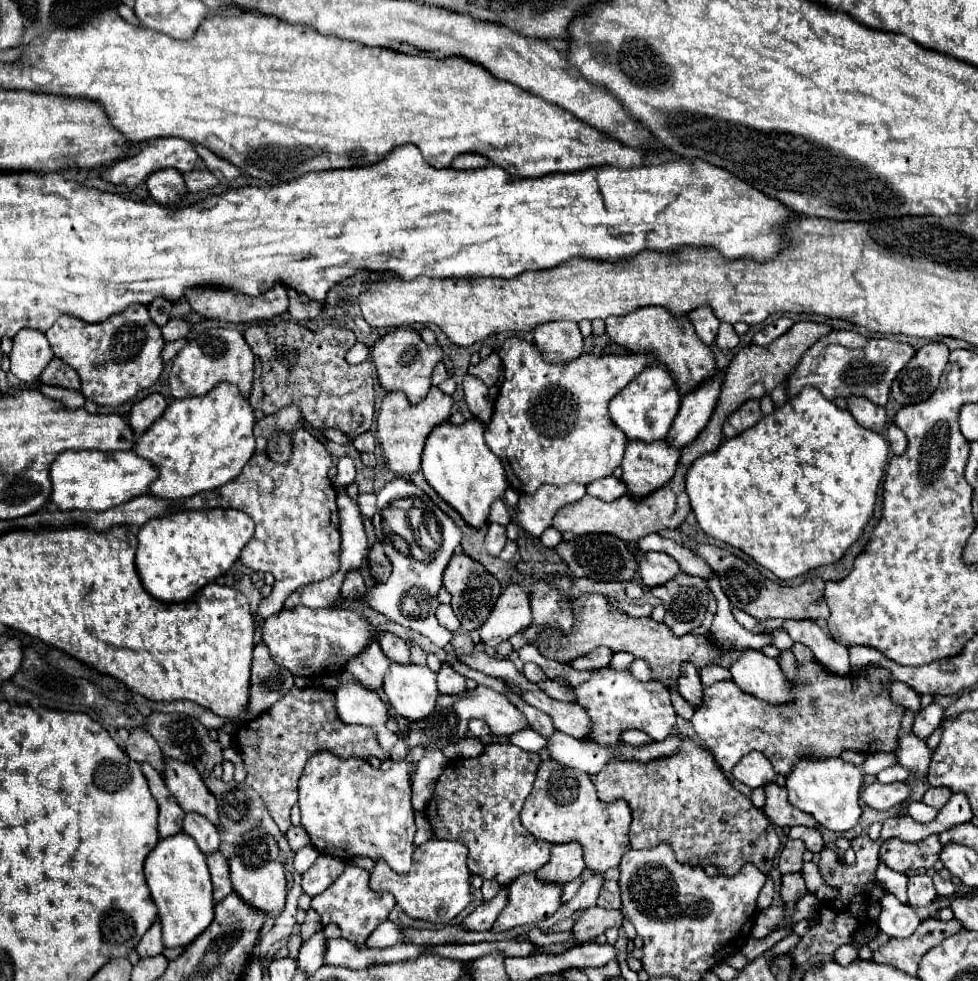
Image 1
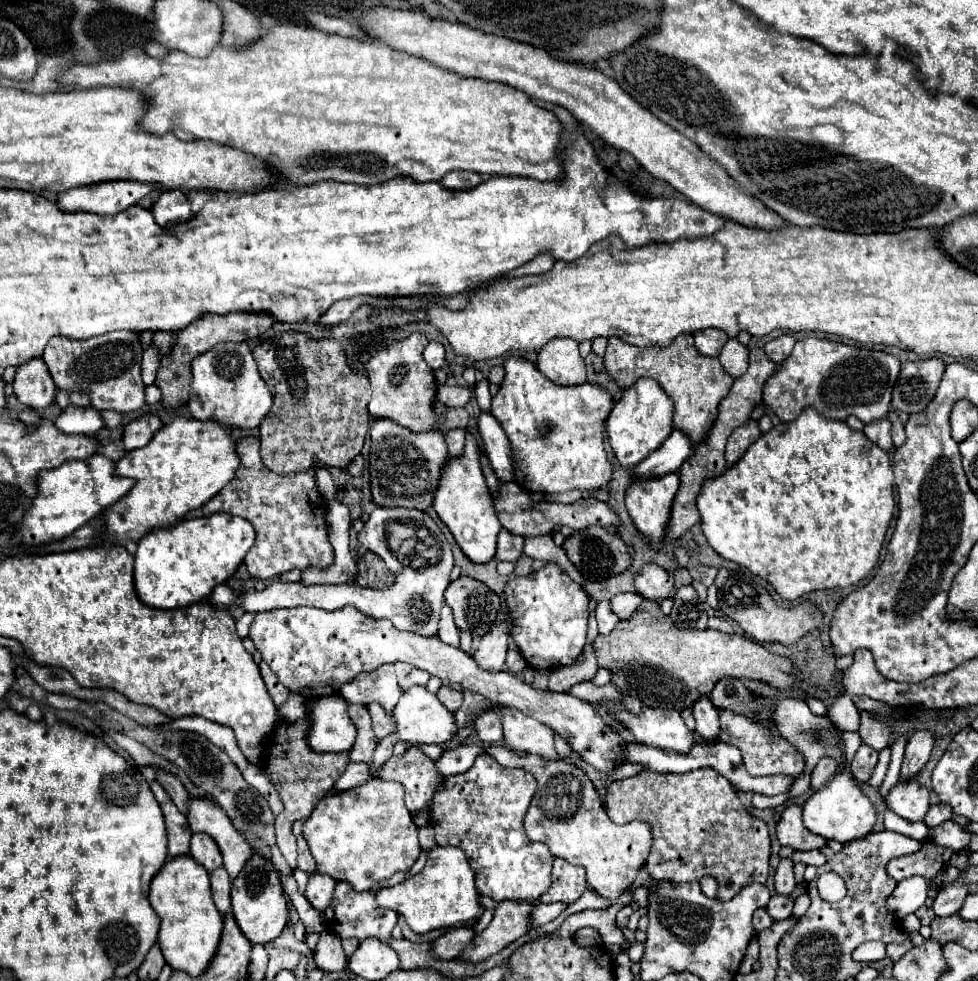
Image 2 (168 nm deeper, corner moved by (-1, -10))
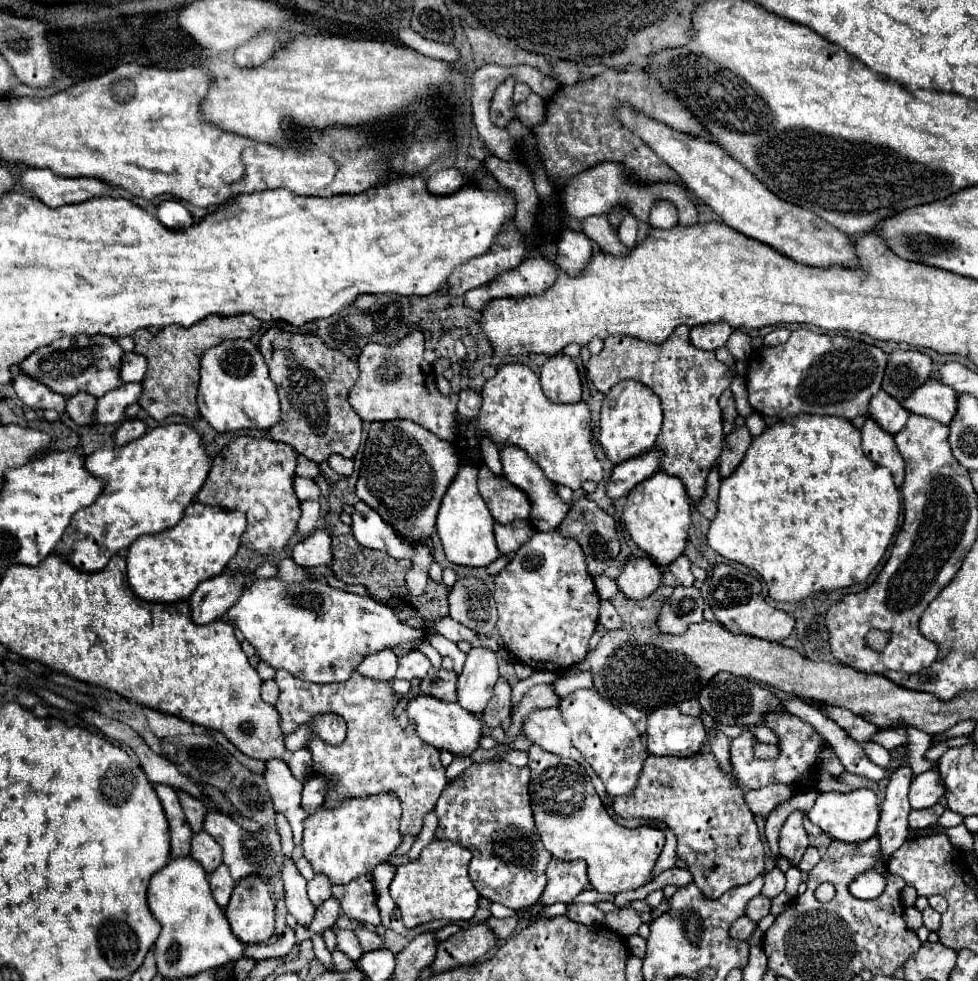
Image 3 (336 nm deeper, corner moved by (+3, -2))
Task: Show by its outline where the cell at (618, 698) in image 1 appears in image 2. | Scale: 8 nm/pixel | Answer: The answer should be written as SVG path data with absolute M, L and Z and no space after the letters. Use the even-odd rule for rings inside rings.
M620 705L616 707L616 715L622 719L626 729L636 735L638 743L678 753L688 753L692 745L698 743L694 731L686 727L678 711L646 707L640 715L632 715Z

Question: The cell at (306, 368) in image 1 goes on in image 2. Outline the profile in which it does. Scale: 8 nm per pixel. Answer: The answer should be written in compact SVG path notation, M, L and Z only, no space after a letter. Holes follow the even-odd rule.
M280 333L254 347L260 375L274 395L274 405L260 425L262 461L276 473L308 471L316 465L348 467L362 451L370 415L370 383L346 365L334 339L310 339L304 333Z

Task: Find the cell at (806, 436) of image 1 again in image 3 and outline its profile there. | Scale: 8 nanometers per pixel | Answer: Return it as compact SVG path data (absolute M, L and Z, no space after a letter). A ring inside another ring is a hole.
M800 413L796 417L782 419L770 427L766 427L758 437L752 439L742 463L736 467L736 471L732 475L722 479L720 493L718 493L718 511L710 523L706 537L708 537L708 545L724 559L742 563L742 565L758 571L762 575L762 579L768 583L766 585L768 595L774 601L800 601L804 597L810 597L816 591L834 591L834 589L850 587L852 583L864 581L874 571L878 561L882 559L894 531L898 529L898 517L900 517L900 491L894 485L892 473L886 467L868 461L868 457L862 453L860 431L844 417L828 417L828 415L818 417L818 415Z

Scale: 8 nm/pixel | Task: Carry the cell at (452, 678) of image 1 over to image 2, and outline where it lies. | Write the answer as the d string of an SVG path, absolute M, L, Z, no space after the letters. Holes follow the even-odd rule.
M442 685L438 691L436 691L436 697L442 701L442 705L448 709L448 711L458 711L460 705L462 705L462 691L456 691L448 685Z

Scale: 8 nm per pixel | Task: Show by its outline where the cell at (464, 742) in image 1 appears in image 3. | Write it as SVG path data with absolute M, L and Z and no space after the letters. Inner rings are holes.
M532 745L528 749L528 767L532 771L530 777L530 801L532 801L532 811L534 811L534 821L536 821L536 831L544 843L544 847L556 857L564 861L572 859L582 859L588 865L588 881L598 893L612 893L618 895L622 891L638 889L642 887L654 869L654 863L658 855L662 853L664 847L664 833L654 827L638 827L638 829L628 829L620 827L618 823L612 821L608 811L602 807L602 801L598 793L594 791L594 785L588 777L588 773L572 759L556 757L548 751L542 751L540 747Z

